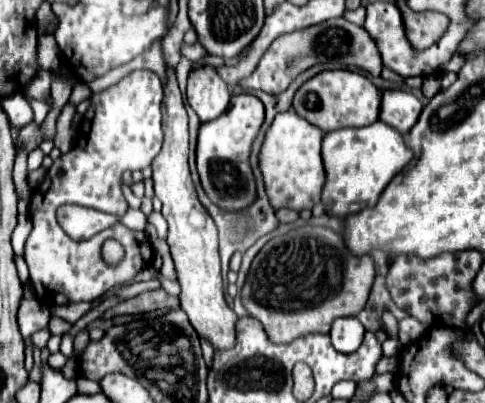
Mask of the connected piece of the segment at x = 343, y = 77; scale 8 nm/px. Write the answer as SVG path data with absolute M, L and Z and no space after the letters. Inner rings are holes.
M324 70L306 80L294 94L292 108L322 132L338 128L360 128L378 120L380 94L378 88L362 74L350 70Z

